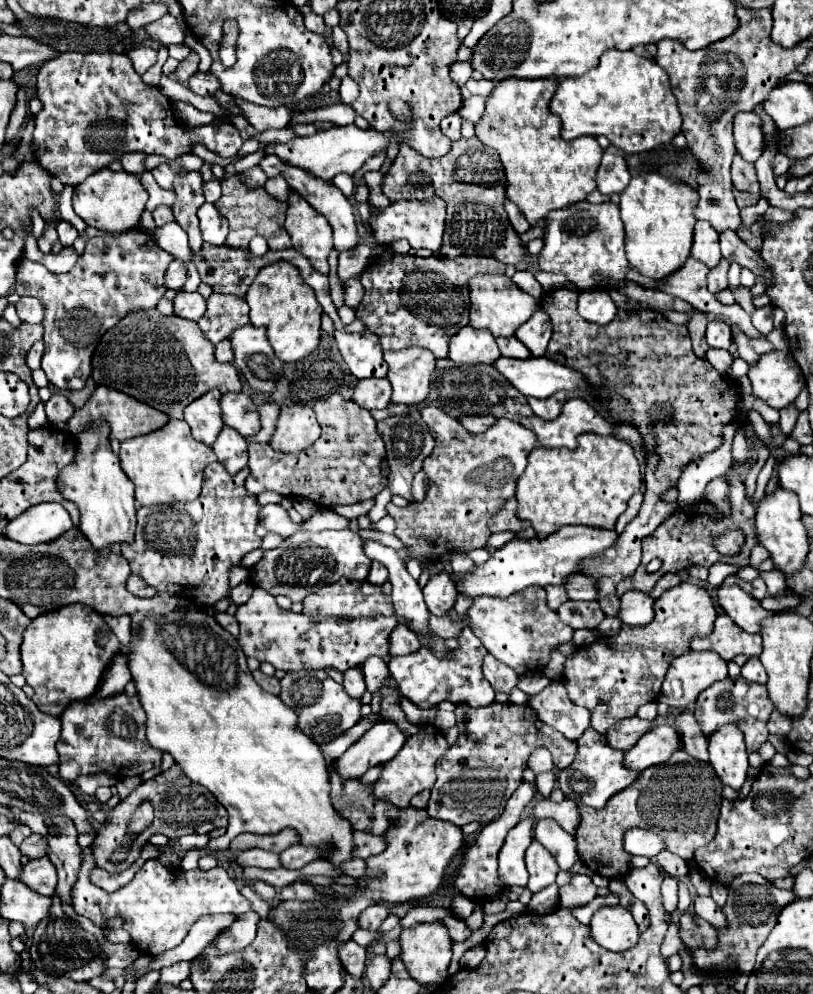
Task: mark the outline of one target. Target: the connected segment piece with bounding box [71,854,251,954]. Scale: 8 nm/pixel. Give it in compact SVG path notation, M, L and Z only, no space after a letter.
M83 854L83 868L79 870L79 880L71 890L71 906L79 916L89 918L103 930L125 928L131 934L133 946L143 954L161 954L179 946L191 926L203 914L233 912L241 916L251 910L249 900L237 890L235 880L231 880L227 870L221 866L207 872L199 868L183 872L181 868L167 870L159 864L159 860L149 860L127 886L119 888L113 894L91 884L89 872L93 870L93 866L93 856Z

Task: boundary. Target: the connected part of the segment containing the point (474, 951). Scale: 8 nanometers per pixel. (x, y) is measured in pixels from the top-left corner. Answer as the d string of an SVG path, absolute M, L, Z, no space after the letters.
M481 944L481 946L473 946L473 948L469 948L469 950L463 954L461 966L465 966L465 968L477 968L483 958L485 958L485 946L483 946L483 944Z

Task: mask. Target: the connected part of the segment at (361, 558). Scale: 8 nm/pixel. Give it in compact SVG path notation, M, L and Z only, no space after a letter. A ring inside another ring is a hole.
M325 530L317 536L311 536L311 544L295 544L291 548L273 548L263 554L263 558L251 568L253 582L271 592L273 596L287 596L291 602L301 602L307 594L323 584L333 584L339 578L365 580L371 568L363 552L363 540L357 532L351 530ZM341 574L341 576L339 576Z

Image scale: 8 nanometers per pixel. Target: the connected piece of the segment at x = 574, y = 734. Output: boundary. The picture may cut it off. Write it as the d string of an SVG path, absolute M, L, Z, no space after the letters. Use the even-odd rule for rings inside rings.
M559 680L551 682L545 690L529 698L529 706L537 712L539 720L559 730L565 738L577 740L581 732L589 726L587 708L575 706ZM551 684L555 684L551 688Z

